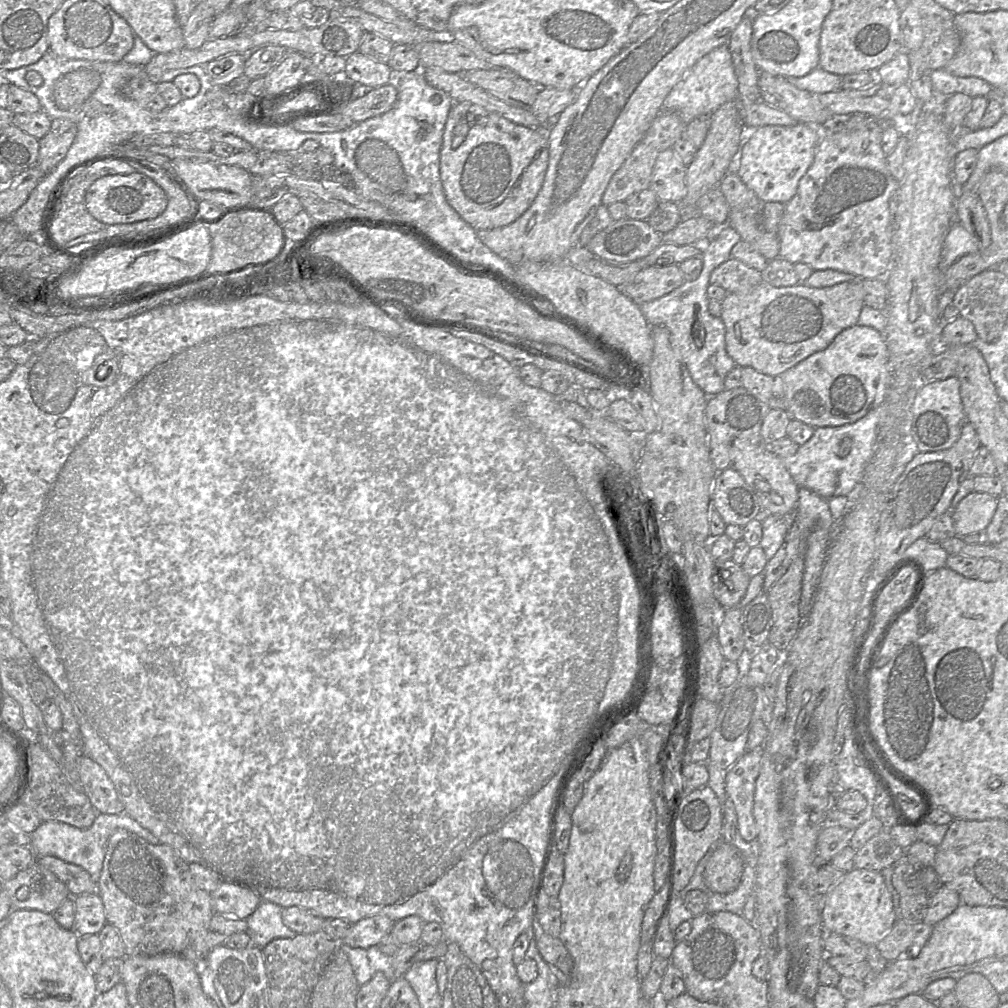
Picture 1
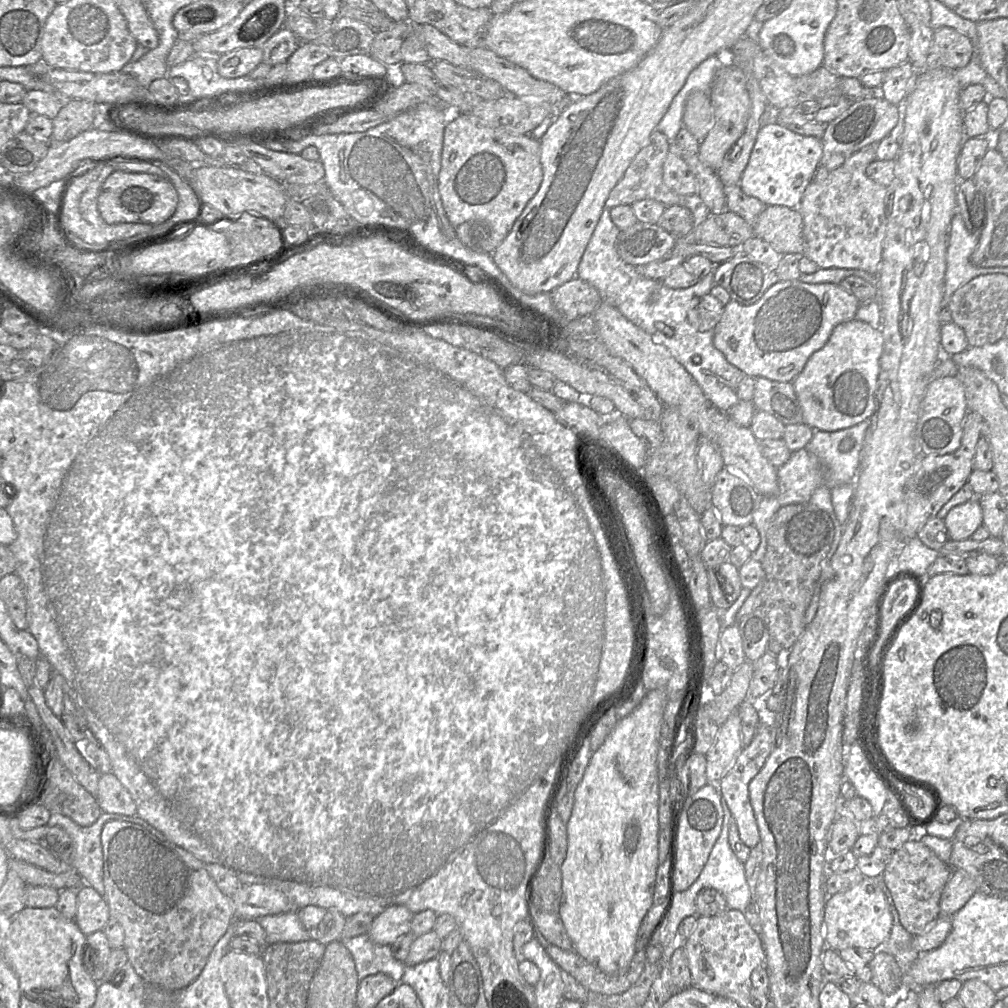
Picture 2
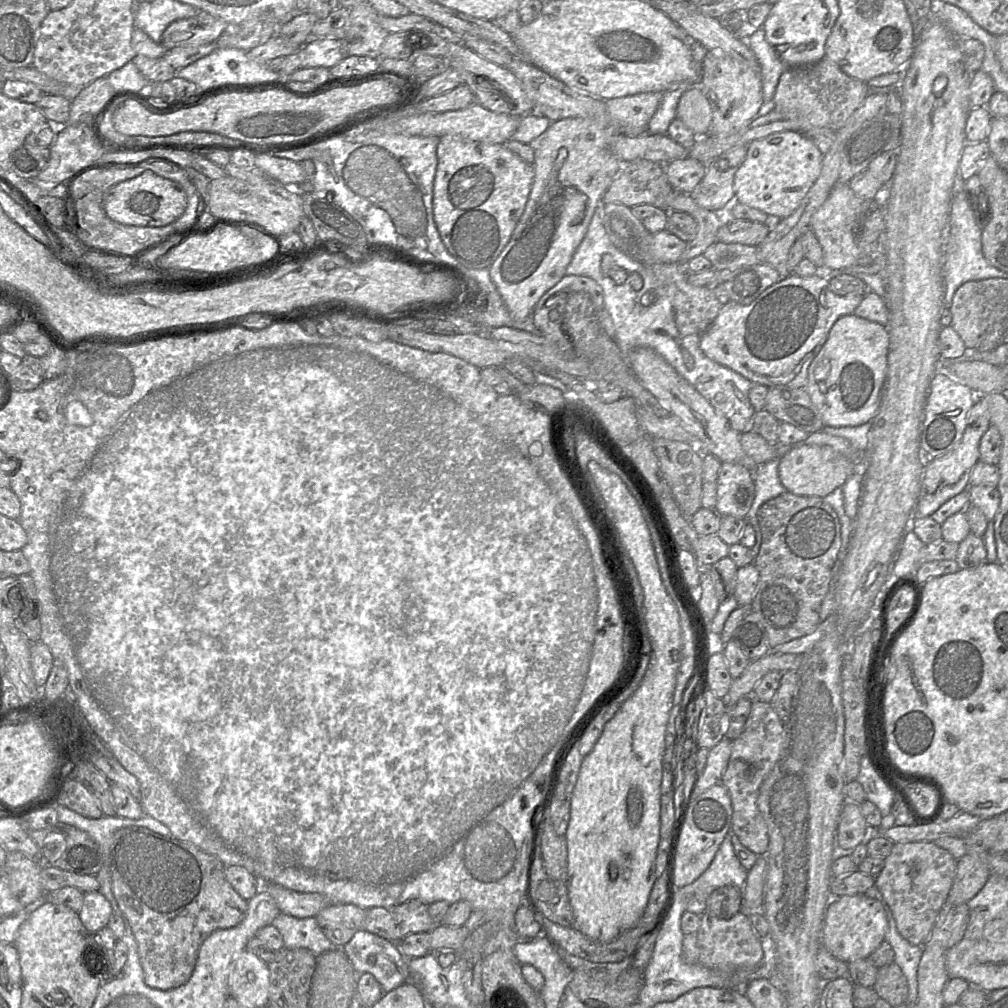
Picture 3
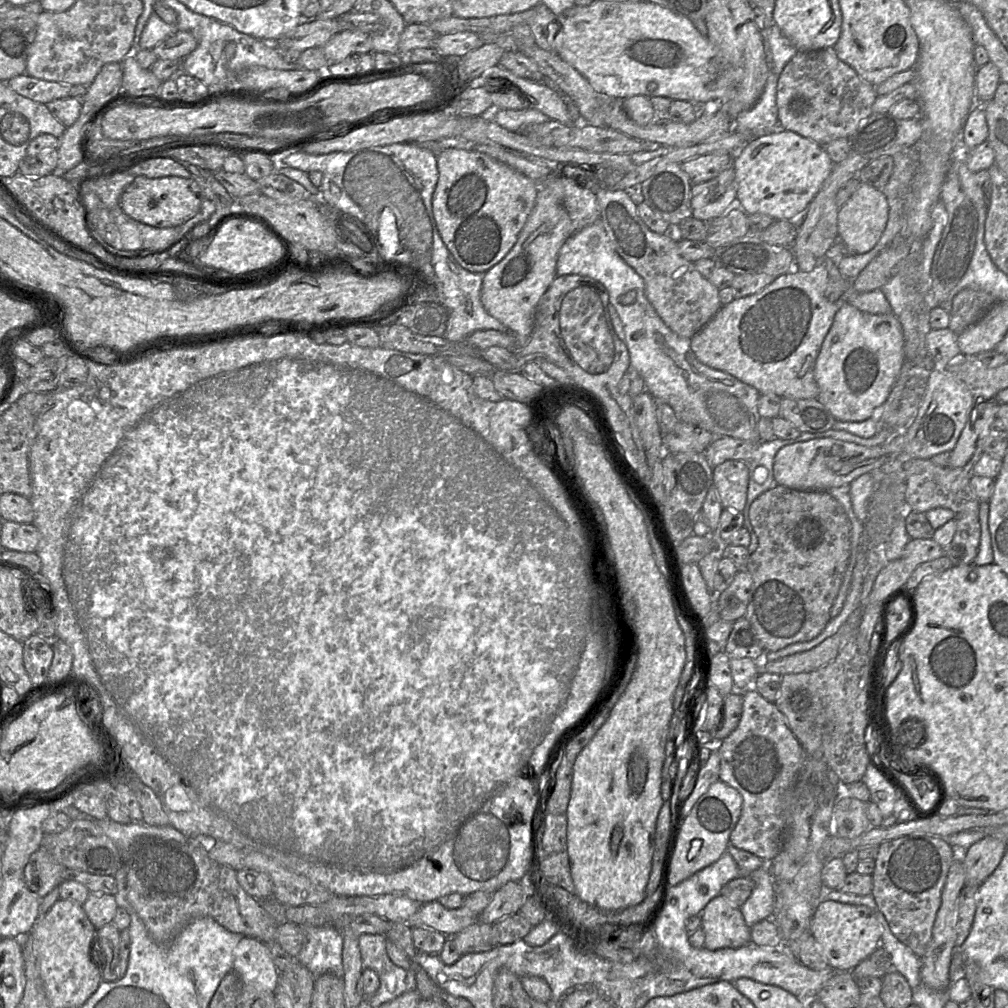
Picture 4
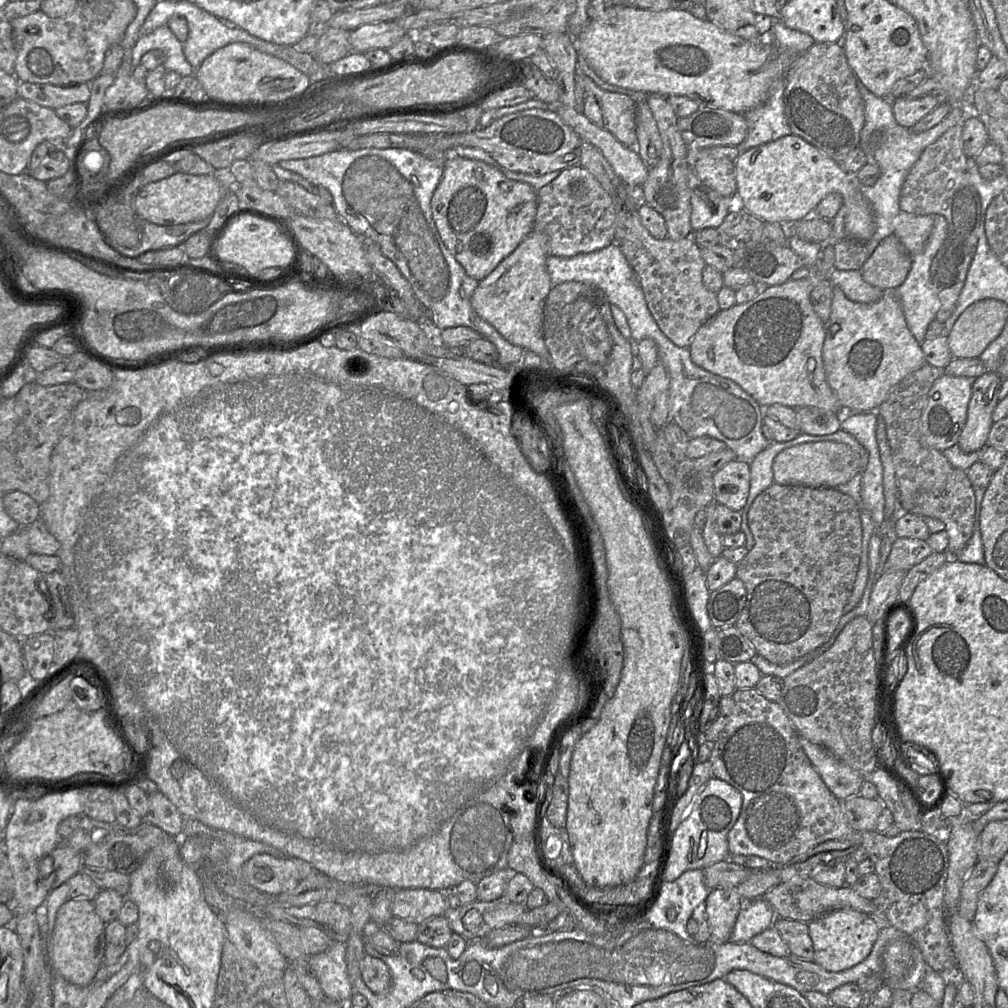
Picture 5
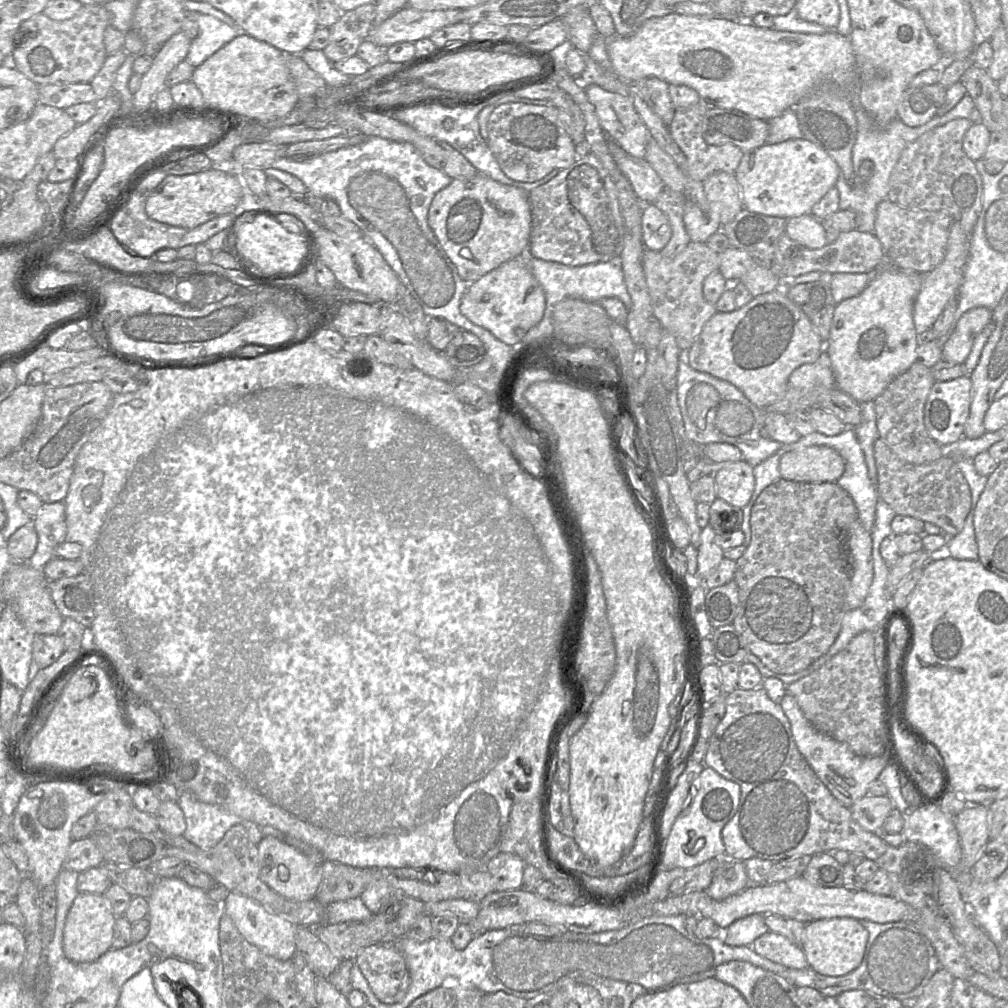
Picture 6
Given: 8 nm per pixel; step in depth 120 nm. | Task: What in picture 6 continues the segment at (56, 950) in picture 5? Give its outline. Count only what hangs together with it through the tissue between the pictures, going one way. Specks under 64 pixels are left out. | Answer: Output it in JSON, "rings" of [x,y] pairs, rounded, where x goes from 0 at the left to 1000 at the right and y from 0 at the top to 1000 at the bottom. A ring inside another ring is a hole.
{"rings":[[[78,886],[65,910],[63,925],[64,948],[74,955],[88,955],[99,950],[111,941],[115,912],[103,888]]]}

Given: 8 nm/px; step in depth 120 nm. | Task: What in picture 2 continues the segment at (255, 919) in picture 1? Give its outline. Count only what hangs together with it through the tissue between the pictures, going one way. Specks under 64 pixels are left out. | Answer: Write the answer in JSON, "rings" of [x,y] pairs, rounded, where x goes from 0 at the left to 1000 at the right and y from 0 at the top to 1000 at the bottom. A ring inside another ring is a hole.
{"rings":[[[295,904],[263,908],[254,913],[264,925],[264,938],[309,933],[309,929],[299,916]]]}

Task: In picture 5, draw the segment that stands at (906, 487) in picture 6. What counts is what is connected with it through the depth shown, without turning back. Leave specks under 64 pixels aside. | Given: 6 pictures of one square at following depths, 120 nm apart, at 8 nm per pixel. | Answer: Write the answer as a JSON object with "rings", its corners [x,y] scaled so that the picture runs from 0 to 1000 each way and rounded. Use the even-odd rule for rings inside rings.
{"rings":[[[945,464],[941,471],[937,486],[932,491],[925,489],[916,489],[909,492],[909,500],[904,505],[904,509],[915,514],[927,514],[938,521],[938,527],[940,530],[940,542],[938,548],[942,552],[947,551],[956,544],[965,530],[965,521],[967,514],[967,491],[958,467]]]}

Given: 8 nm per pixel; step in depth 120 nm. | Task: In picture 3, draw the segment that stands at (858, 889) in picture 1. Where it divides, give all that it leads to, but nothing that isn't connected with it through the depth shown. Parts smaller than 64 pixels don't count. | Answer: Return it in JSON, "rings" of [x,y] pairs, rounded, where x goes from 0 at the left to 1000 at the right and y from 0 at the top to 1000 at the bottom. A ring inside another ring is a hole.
{"rings":[[[856,887],[825,890],[820,898],[816,921],[815,938],[832,952],[839,955],[860,950],[877,934],[881,915],[877,901],[869,892]]]}

